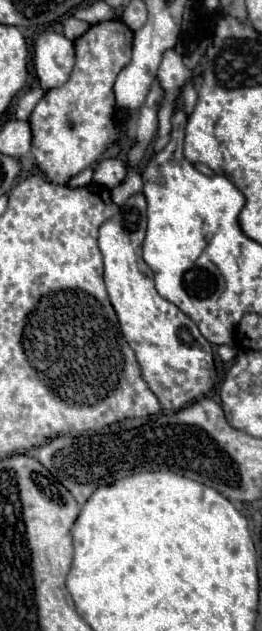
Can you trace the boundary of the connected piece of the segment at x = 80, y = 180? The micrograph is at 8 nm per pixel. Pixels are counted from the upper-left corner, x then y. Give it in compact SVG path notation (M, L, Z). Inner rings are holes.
M86 168L84 172L80 172L80 174L76 174L74 178L70 178L68 186L70 186L70 188L80 188L80 186L86 186L86 184L90 184L90 182L92 182L92 168Z

